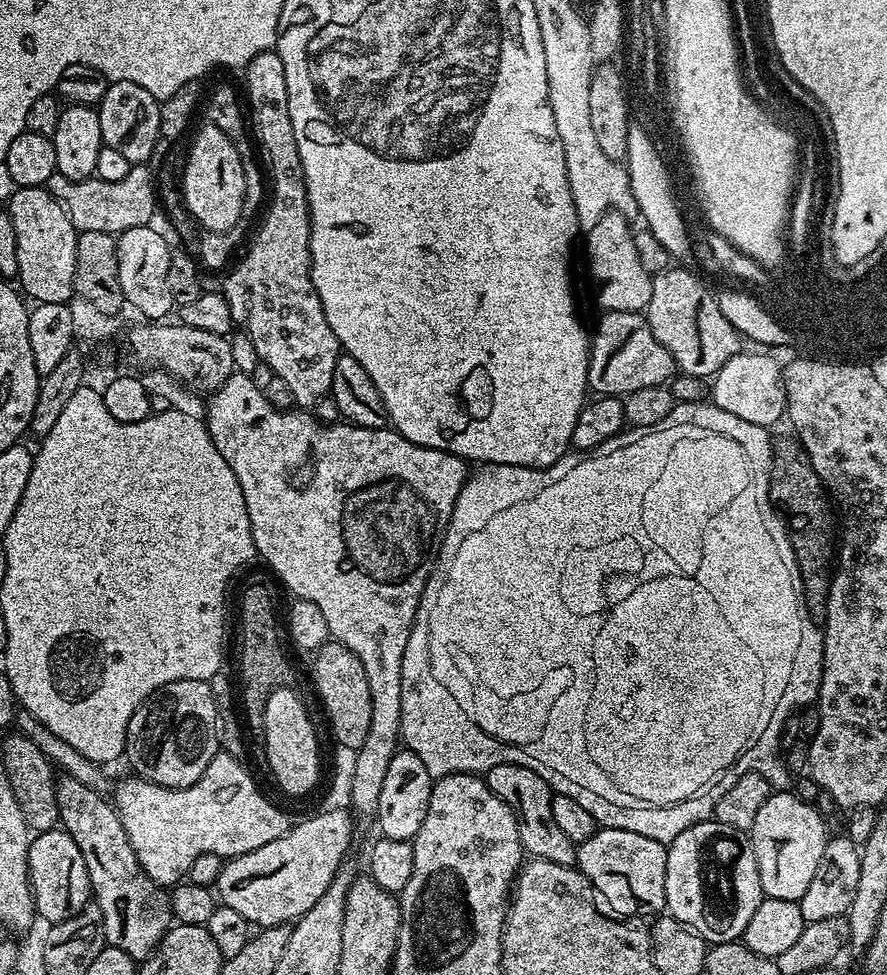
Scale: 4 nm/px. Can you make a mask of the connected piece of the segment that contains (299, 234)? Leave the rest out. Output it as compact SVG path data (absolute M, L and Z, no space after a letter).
M273 50L258 54L246 65L242 75L248 91L246 104L249 109L252 107L250 132L270 185L270 199L266 204L268 213L247 245L248 253L235 261L236 269L225 278L222 291L230 306L233 325L249 336L259 363L288 387L301 409L312 410L332 391L334 366L342 349L334 330L330 330L330 322L326 322L312 281L310 206L302 158L298 158L298 142L294 142L294 125L290 122L286 69L282 67L282 58Z

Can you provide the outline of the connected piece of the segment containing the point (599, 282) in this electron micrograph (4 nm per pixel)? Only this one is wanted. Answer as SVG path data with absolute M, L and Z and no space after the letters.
M607 212L594 226L587 229L588 236L588 272L592 275L592 288L596 291L596 300L604 312L643 313L650 302L653 273L644 269L644 260L640 257L640 248L632 237L629 217L623 212Z

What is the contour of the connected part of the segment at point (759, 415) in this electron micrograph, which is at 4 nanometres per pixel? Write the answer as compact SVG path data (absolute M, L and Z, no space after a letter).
M741 350L726 366L716 371L711 377L712 384L711 403L715 407L726 410L726 414L734 414L734 418L742 418L742 422L754 422L758 426L771 429L772 424L783 421L786 416L786 401L784 399L784 382L782 368L775 364L763 351L748 352Z

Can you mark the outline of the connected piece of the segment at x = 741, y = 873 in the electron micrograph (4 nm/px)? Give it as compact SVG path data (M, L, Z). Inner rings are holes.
M715 818L702 820L700 823L690 826L690 830L682 830L682 834L678 834L678 838L674 838L672 843L667 845L668 857L666 858L666 912L678 922L682 922L688 928L693 928L699 936L709 945L714 944L731 944L739 941L746 930L746 922L750 922L750 917L754 914L754 910L758 910L761 900L765 899L762 890L762 882L758 878L758 862L754 858L754 850L752 849L752 841L748 832L739 832L734 830L734 826L726 826L722 822L718 822Z

